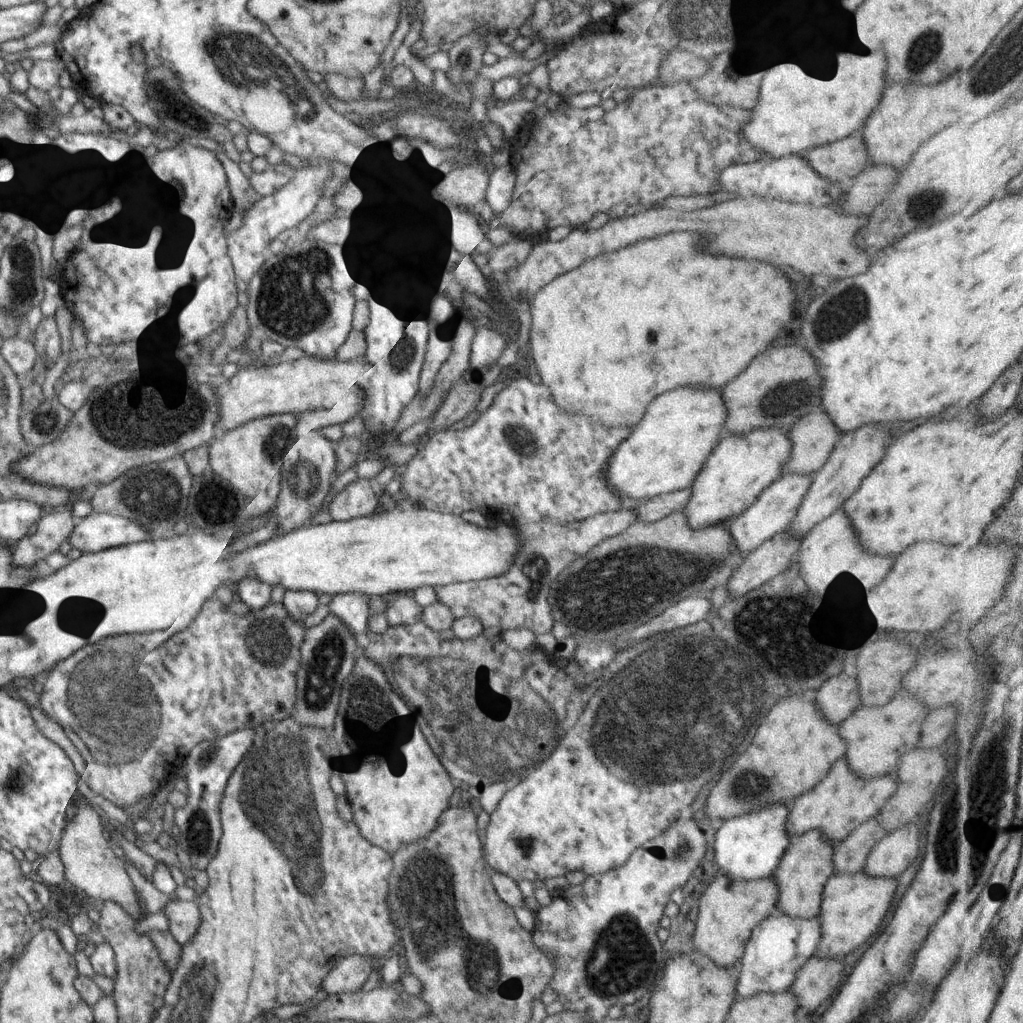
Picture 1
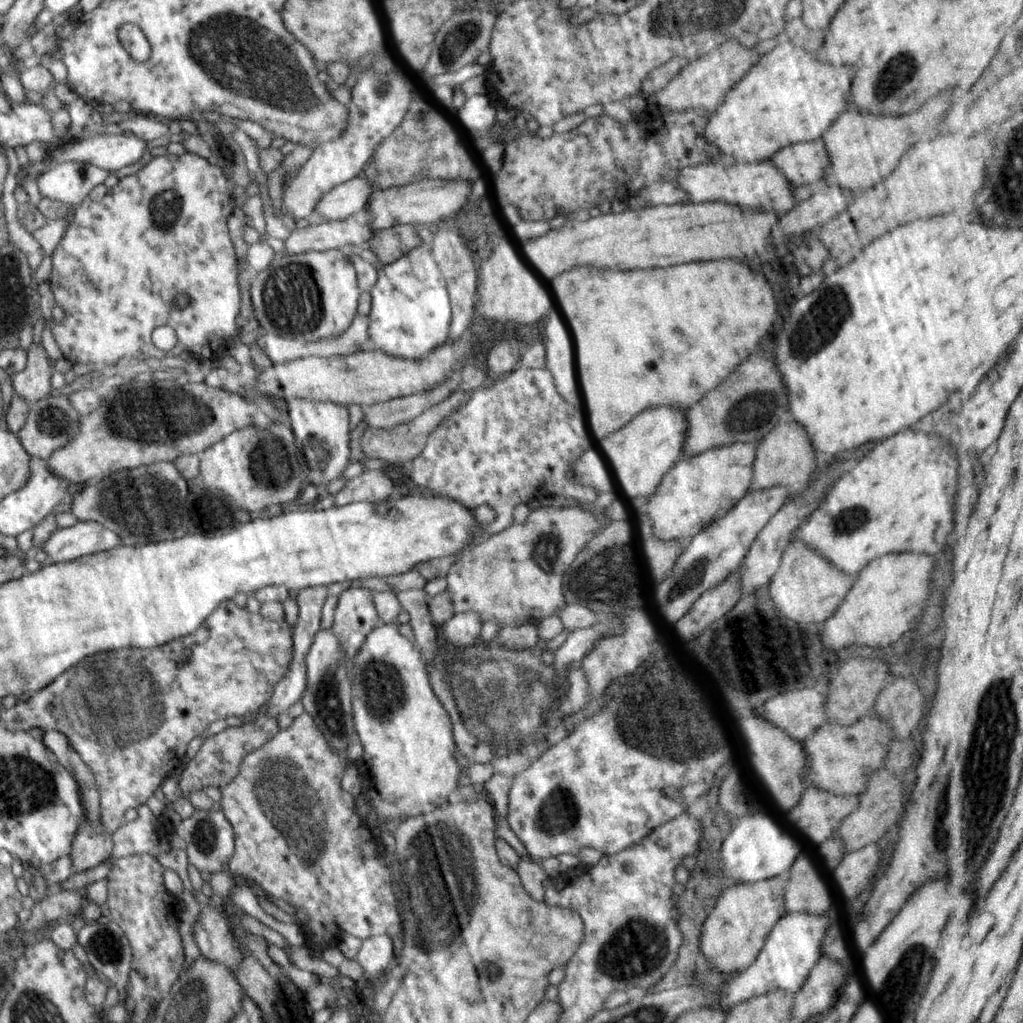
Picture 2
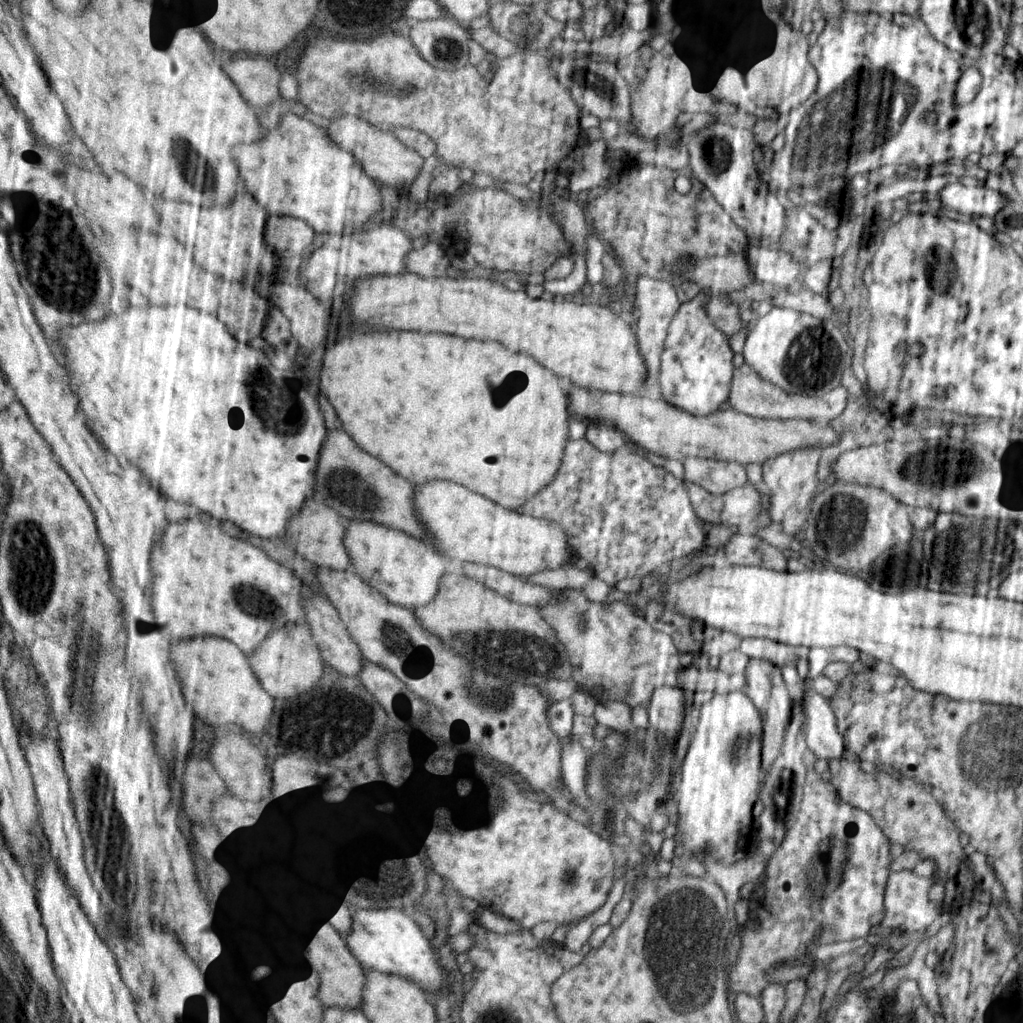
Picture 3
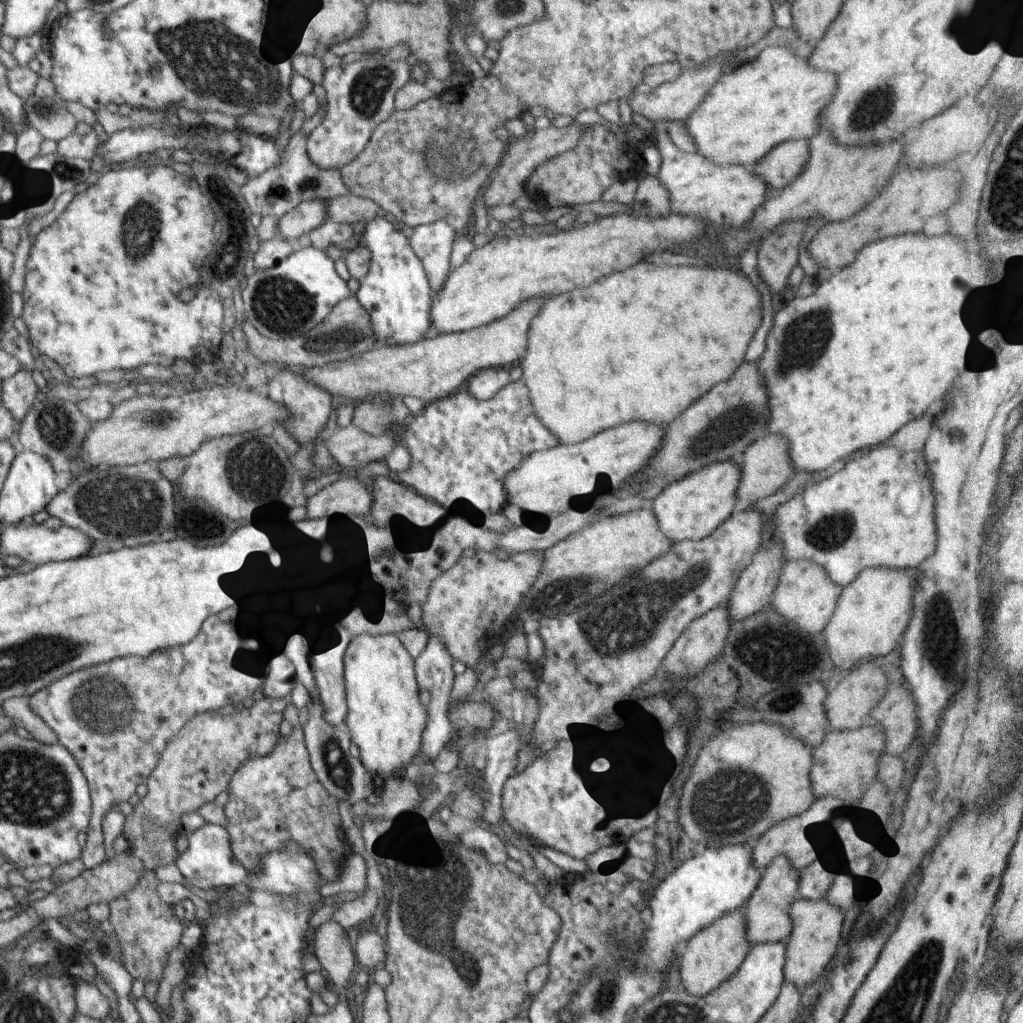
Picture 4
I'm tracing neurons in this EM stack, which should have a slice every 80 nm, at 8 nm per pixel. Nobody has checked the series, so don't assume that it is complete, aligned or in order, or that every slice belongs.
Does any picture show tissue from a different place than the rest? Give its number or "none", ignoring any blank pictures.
none

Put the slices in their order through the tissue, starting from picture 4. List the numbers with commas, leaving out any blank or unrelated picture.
4, 3, 2, 1

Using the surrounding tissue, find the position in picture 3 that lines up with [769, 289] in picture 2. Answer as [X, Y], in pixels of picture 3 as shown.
[313, 360]

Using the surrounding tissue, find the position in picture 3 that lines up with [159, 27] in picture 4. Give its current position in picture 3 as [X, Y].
[921, 76]

